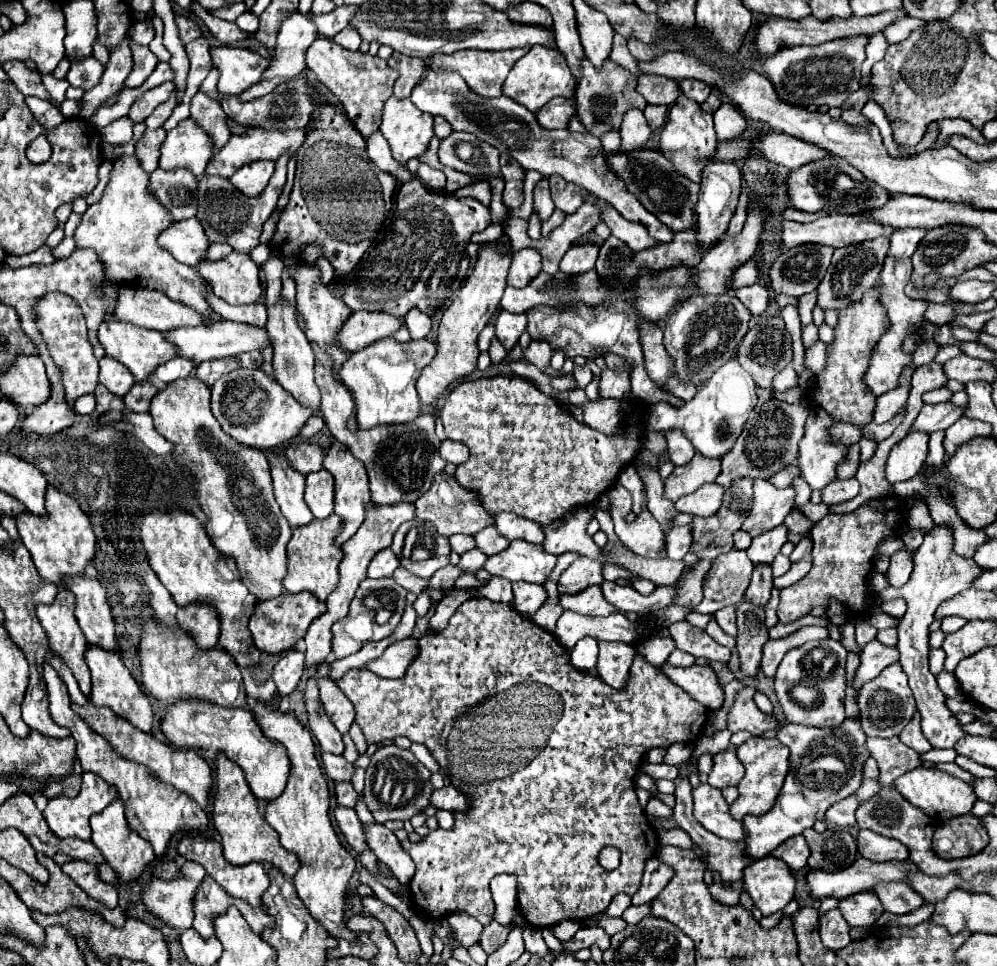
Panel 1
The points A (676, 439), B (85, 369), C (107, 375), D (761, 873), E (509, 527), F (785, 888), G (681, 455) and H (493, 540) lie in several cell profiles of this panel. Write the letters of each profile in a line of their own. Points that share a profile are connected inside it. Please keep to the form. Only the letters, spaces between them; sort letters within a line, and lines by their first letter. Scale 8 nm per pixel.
A G
B
C
D F
E
H

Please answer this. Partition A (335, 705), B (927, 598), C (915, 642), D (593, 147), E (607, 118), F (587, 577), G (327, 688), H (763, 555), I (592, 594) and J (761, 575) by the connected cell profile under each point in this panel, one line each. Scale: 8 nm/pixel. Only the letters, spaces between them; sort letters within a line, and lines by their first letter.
A G
B C
D
E
F
H
I
J

